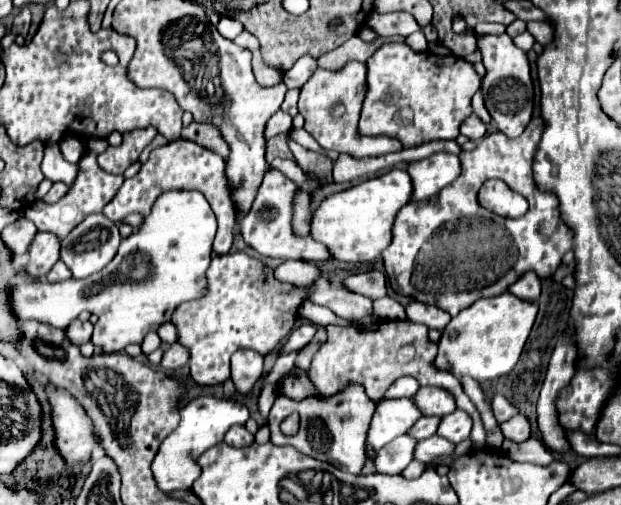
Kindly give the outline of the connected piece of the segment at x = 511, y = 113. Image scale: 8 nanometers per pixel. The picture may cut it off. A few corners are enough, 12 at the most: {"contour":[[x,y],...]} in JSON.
{"contour":[[508,34],[478,38],[486,108],[516,138],[534,110],[528,56]]}

